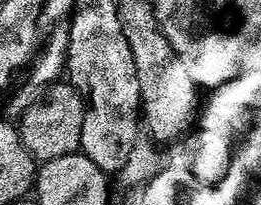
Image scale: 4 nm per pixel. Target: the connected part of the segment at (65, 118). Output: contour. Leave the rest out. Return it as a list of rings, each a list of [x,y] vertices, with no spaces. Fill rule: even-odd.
[[[58,79],[46,88],[45,92],[25,108],[20,114],[17,134],[21,136],[23,147],[38,162],[59,159],[59,155],[71,155],[81,148],[83,135],[83,111],[85,100],[79,90],[69,84],[68,80]]]

